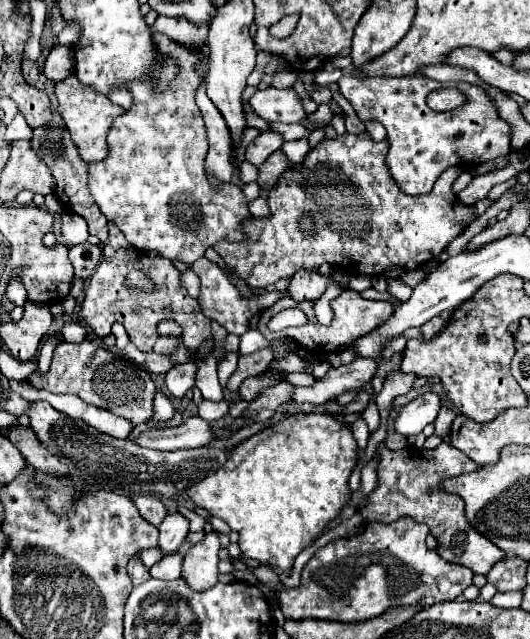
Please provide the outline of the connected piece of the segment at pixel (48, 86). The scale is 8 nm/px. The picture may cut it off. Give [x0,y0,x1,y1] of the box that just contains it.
[23,62,55,102]

